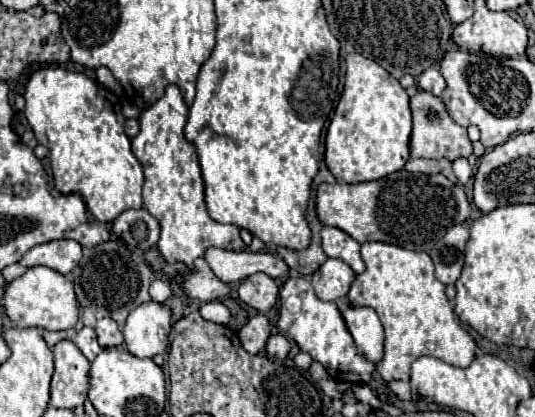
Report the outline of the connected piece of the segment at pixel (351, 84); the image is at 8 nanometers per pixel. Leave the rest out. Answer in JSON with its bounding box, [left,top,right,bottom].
[326,54,410,184]

